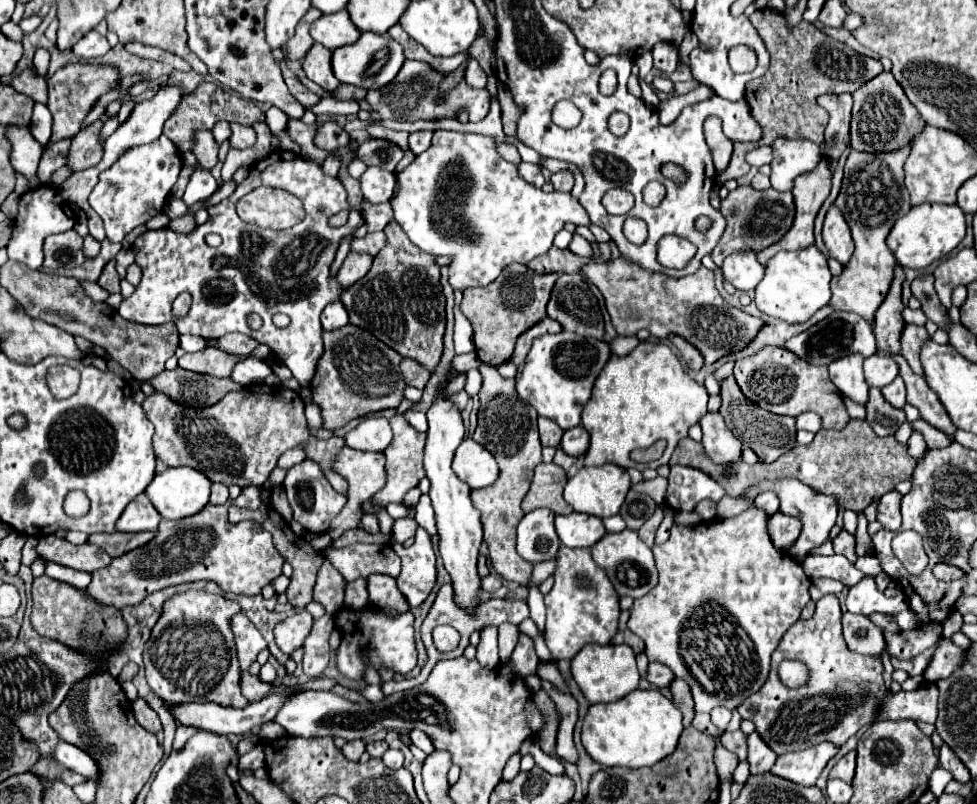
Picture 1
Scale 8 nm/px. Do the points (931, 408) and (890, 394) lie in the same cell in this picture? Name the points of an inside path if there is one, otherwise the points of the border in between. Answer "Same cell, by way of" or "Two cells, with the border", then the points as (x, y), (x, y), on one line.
Two cells, with the border (899, 375), (902, 377), (902, 380), (904, 380), (904, 384), (907, 390), (907, 402)

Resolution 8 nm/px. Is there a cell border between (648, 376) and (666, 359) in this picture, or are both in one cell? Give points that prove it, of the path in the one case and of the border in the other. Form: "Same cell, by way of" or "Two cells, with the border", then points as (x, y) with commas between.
Same cell, by way of (656, 367)

